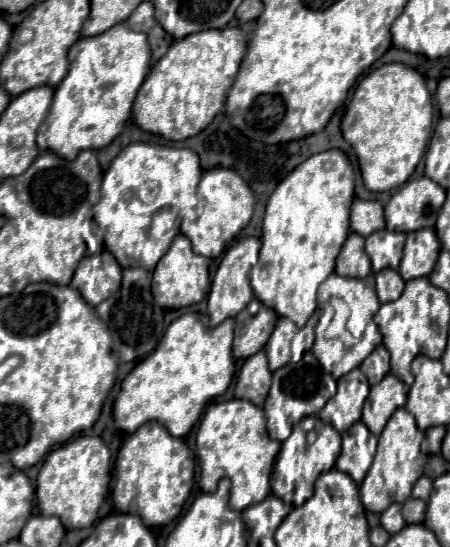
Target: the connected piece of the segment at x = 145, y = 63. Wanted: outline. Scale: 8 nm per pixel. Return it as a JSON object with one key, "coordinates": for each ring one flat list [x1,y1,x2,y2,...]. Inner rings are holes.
{"coordinates":[[125,22,115,24,107,32,81,38,69,52,71,68,55,88,55,98,47,120,37,132,40,151,55,152,65,160,73,160,81,150,99,150,122,132,131,116,135,94,149,72,149,44,143,32,131,30]]}

